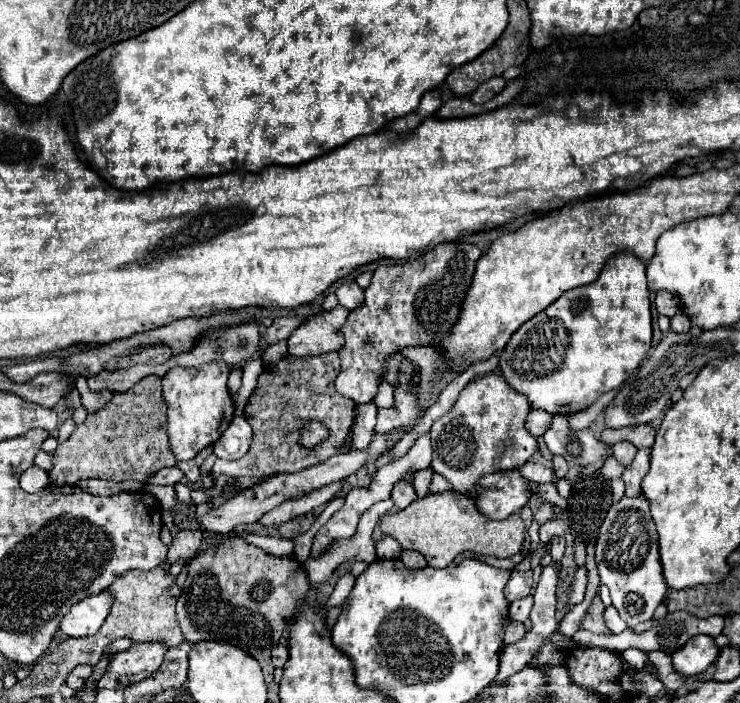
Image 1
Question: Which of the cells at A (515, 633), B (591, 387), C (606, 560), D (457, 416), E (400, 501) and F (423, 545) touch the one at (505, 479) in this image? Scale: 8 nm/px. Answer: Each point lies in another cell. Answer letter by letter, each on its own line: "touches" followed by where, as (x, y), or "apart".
A: apart
B: apart
C: apart
D: touches (490, 472)
E: apart
F: touches (488, 516)

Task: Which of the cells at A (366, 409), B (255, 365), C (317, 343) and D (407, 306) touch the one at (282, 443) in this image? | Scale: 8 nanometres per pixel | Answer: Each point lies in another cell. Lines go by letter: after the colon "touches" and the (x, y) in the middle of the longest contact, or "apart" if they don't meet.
A: touches (352, 424)
B: touches (253, 390)
C: touches (314, 355)
D: touches (335, 379)

